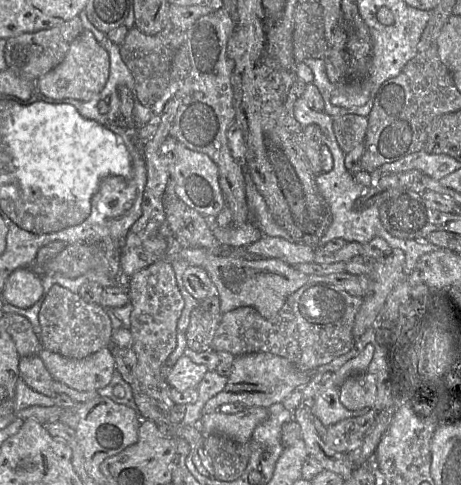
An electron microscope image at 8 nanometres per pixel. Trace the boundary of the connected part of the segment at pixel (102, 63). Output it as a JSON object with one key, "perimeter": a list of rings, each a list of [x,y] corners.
{"perimeter":[[[83,30],[71,43],[64,60],[43,77],[36,80],[36,92],[53,99],[88,101],[104,88],[109,77],[110,60],[106,49],[92,32]]]}

